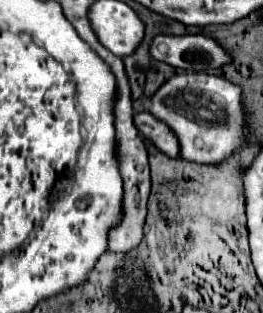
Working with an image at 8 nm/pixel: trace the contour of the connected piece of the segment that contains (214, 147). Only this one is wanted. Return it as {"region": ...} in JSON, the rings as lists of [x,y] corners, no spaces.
{"region":[[[183,73],[165,81],[149,101],[149,113],[163,121],[177,137],[181,157],[197,163],[219,163],[237,149],[243,139],[241,89],[207,73]]]}

